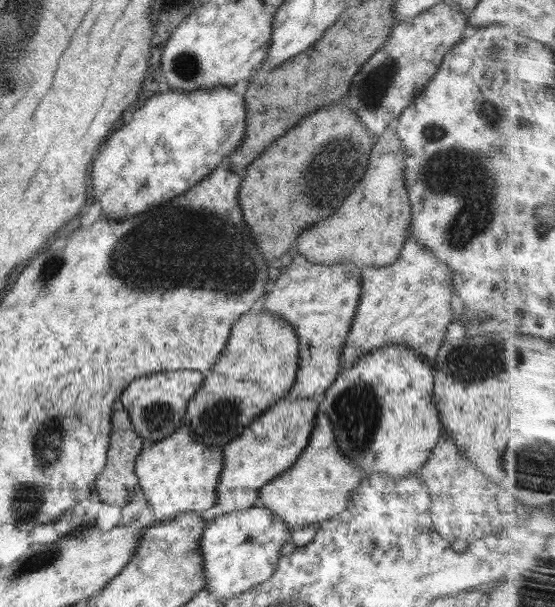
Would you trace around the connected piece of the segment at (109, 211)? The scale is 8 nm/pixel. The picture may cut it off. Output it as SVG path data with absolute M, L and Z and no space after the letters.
M233 87L190 92L164 88L164 92L158 92L146 100L142 108L136 109L126 126L110 134L100 145L89 174L93 202L100 203L103 216L124 220L163 201L176 198L225 163L226 157L235 152L244 138L246 127L245 100Z

